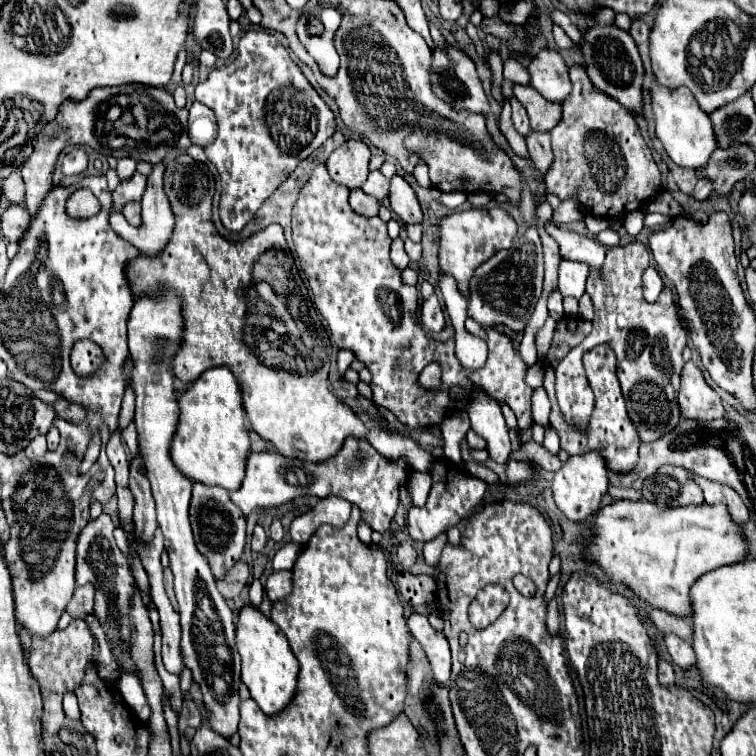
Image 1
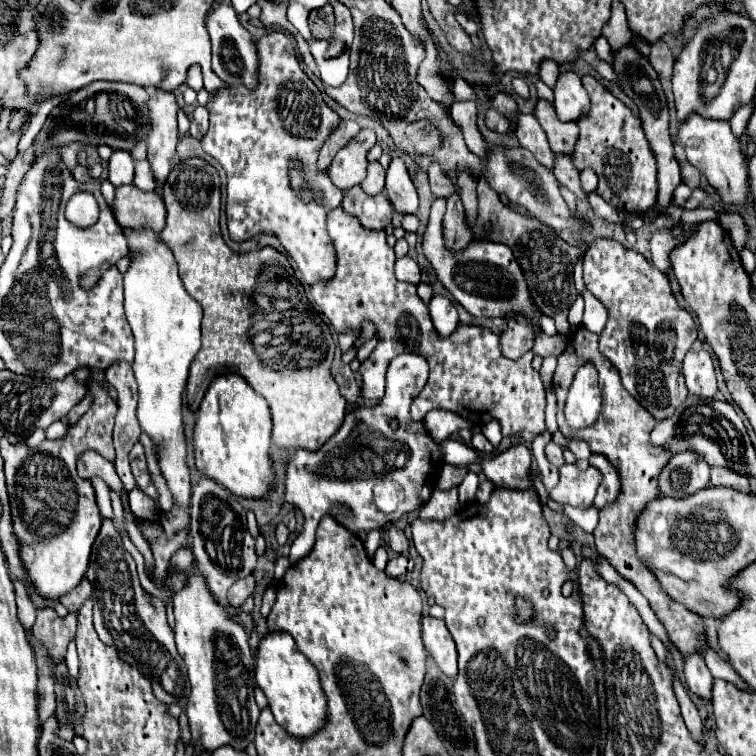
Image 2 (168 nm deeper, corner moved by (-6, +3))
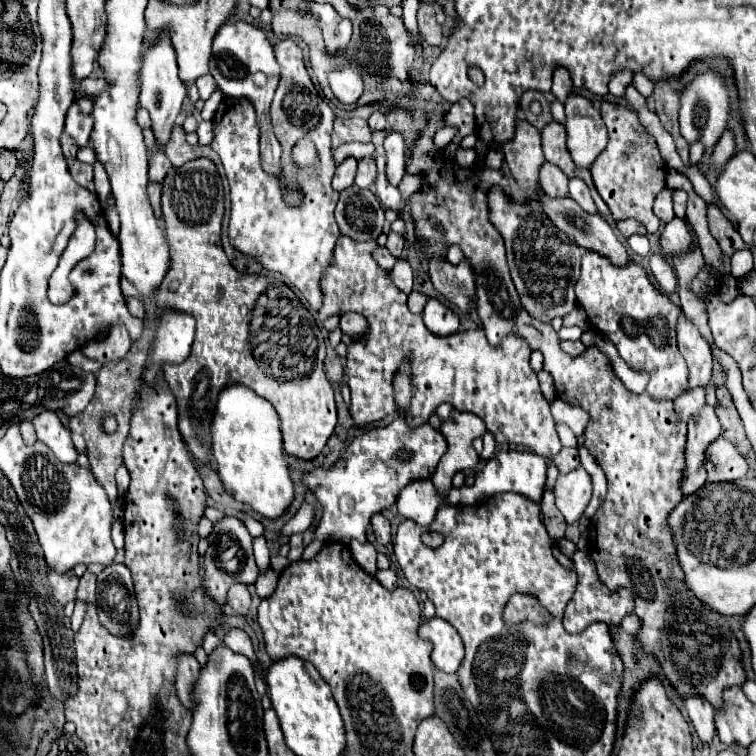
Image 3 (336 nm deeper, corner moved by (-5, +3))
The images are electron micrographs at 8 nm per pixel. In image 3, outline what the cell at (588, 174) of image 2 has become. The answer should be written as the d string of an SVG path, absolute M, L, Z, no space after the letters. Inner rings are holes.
M577 94L565 102L567 112L567 148L579 168L589 168L607 146L607 128L593 104Z

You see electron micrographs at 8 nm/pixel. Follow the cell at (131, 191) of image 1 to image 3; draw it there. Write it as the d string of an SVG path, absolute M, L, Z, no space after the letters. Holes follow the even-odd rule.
M157 150L155 154L149 156L149 180L151 182L163 182L169 168L171 168L171 162L163 150Z

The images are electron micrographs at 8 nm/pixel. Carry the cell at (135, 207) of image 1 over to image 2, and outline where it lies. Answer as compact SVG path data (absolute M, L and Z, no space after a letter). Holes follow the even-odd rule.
M134 184L116 188L114 216L120 226L144 228L156 234L160 234L166 224L166 208L160 194L140 192Z

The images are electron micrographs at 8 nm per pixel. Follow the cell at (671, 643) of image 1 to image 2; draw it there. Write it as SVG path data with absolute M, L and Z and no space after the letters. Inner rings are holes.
M698 652L686 654L686 658L684 658L684 678L686 678L688 688L694 694L698 694L702 698L710 698L714 678L710 676L710 670L706 668L706 662L702 660L702 656Z

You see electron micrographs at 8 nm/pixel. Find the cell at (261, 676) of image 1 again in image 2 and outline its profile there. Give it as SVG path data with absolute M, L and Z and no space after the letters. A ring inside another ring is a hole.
M268 632L260 638L256 650L256 666L254 678L256 684L268 698L268 708L272 710L276 722L294 736L310 736L316 732L326 718L326 698L320 686L320 678L316 668L310 664L306 656L294 644L294 638L286 632Z

